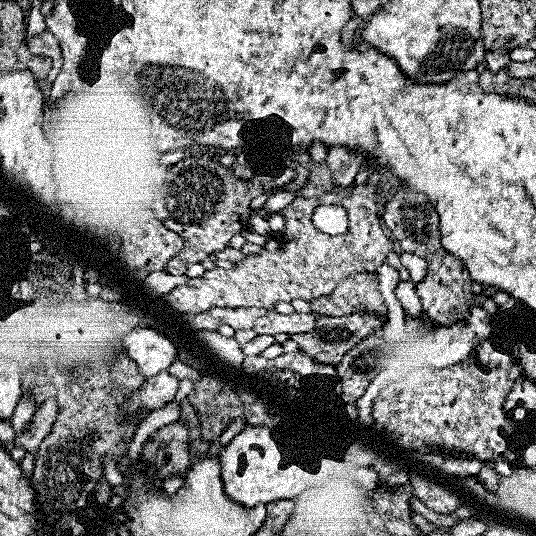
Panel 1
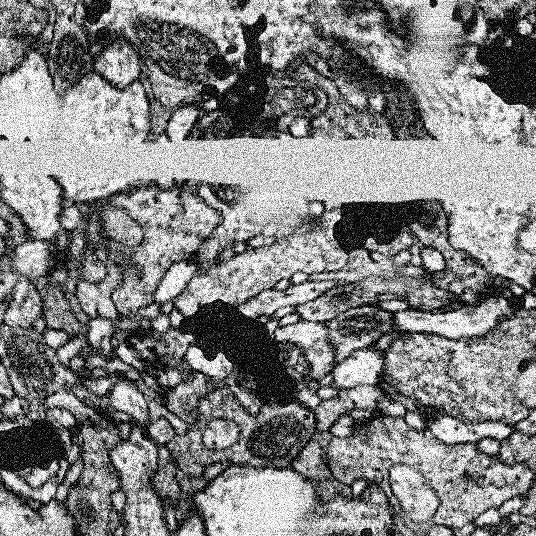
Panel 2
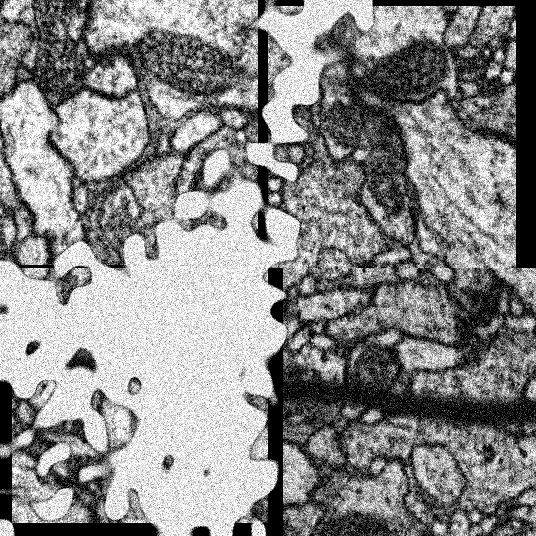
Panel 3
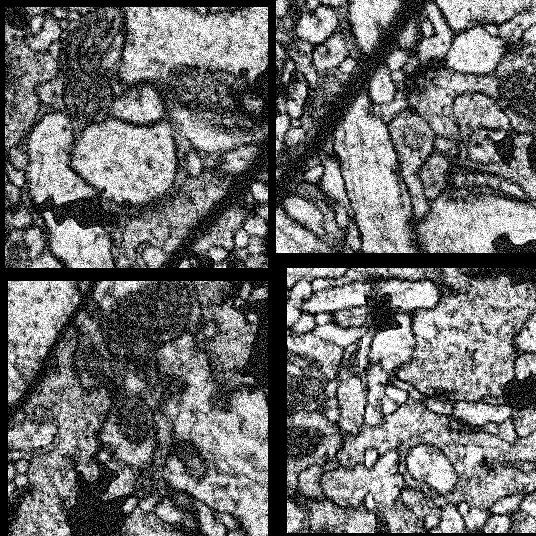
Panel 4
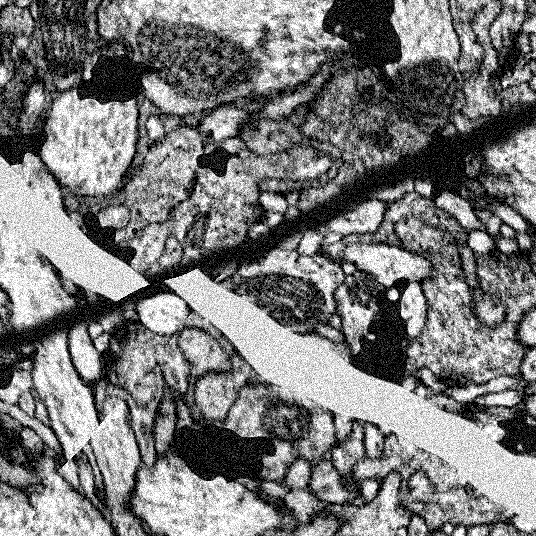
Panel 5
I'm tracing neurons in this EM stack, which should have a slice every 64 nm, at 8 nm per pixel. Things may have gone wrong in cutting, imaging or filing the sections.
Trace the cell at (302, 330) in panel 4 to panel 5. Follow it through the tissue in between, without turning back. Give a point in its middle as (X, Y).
(308, 247)

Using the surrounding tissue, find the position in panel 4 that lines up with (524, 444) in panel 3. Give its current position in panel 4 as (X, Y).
(519, 446)

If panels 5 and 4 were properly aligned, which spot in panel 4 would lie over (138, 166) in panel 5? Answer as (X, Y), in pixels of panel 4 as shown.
(173, 183)

